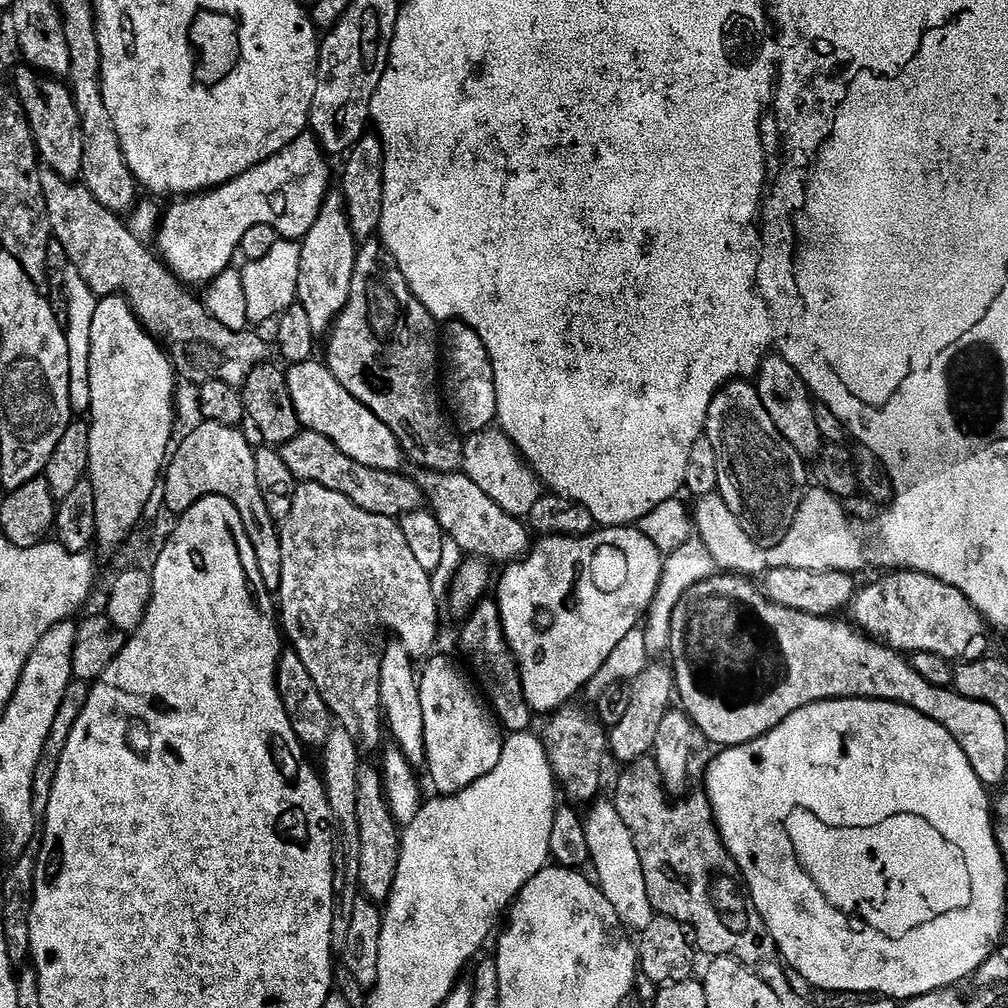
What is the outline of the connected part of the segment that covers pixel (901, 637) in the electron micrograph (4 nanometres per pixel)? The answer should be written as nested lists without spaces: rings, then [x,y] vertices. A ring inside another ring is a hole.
[[[911,570],[891,574],[877,584],[863,585],[852,599],[850,620],[859,631],[896,652],[929,652],[953,662],[984,659],[989,651],[990,628],[962,590],[954,590],[954,586],[946,586],[946,582],[930,574]]]

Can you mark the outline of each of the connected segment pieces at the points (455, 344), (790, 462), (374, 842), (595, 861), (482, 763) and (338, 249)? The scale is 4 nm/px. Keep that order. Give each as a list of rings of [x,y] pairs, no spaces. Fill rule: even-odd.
[[[460,320],[445,323],[442,328],[442,360],[442,396],[451,419],[465,433],[483,433],[489,427],[487,424],[496,420],[496,387],[494,370],[482,338]]]
[[[733,380],[725,384],[710,402],[704,431],[707,440],[714,446],[714,454],[718,454],[716,492],[726,502],[726,506],[730,506],[734,518],[738,518],[744,531],[761,545],[771,546],[783,542],[790,526],[794,526],[794,518],[804,501],[804,487],[810,484],[810,472],[805,457],[800,456],[798,450],[794,450],[794,446],[782,438],[782,434],[778,434],[778,426],[774,426],[770,414],[766,414],[766,406],[762,406],[762,398],[755,383]]]
[[[368,762],[361,763],[358,770],[358,874],[361,893],[377,906],[387,902],[392,893],[394,874],[398,870],[401,835],[401,829],[392,817],[388,798],[384,795],[384,777],[381,769]]]
[[[597,799],[589,807],[593,808],[584,816],[586,842],[590,845],[592,855],[590,864],[591,867],[596,867],[595,879],[598,881],[598,887],[604,891],[606,902],[614,906],[614,914],[618,914],[625,928],[643,930],[650,926],[654,909],[650,902],[650,894],[646,894],[646,878],[642,874],[638,846],[634,846],[634,834],[630,834],[626,822],[622,822],[622,814],[618,814],[615,803],[611,799],[604,799]]]
[[[444,654],[431,655],[420,672],[419,698],[422,699],[422,714],[424,728],[424,755],[426,769],[432,779],[435,790],[442,796],[453,796],[466,786],[474,786],[478,778],[486,778],[494,766],[498,766],[498,758],[502,758],[504,749],[504,734],[499,721],[492,712],[487,699],[477,690],[475,681],[465,670],[461,661],[456,662],[452,657]]]
[[[329,191],[328,197],[322,202],[322,210],[318,210],[318,218],[314,218],[314,226],[310,226],[303,240],[299,241],[299,246],[302,250],[302,266],[298,266],[296,299],[310,318],[310,330],[314,330],[317,334],[324,334],[340,317],[340,311],[350,298],[350,282],[354,282],[354,262],[358,251],[358,241],[356,235],[350,230],[350,218],[346,210],[343,191]]]

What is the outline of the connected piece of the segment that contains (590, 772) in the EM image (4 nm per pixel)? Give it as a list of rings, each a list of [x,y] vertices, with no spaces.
[[[576,706],[557,708],[551,713],[548,733],[543,733],[542,739],[559,787],[576,800],[592,802],[601,795],[600,775],[604,772],[604,759],[610,756],[608,732],[591,711],[572,707]]]

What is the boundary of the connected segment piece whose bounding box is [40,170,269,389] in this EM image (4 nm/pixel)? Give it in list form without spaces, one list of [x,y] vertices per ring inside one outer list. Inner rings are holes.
[[[47,170],[41,171],[40,177],[42,194],[46,194],[46,214],[55,243],[58,248],[60,244],[61,250],[68,255],[67,263],[76,268],[78,274],[82,274],[86,286],[90,286],[92,293],[97,298],[123,296],[141,324],[166,345],[172,367],[175,368],[176,375],[181,381],[189,380],[193,386],[199,386],[217,380],[243,389],[246,378],[250,378],[250,370],[254,370],[269,359],[268,344],[256,333],[259,331],[235,332],[230,330],[230,326],[222,326],[218,318],[208,313],[203,299],[196,297],[195,300],[188,293],[191,291],[176,279],[175,274],[169,270],[159,255],[145,241],[134,238],[129,225],[117,213],[106,210],[106,206],[102,206],[102,202],[98,202],[98,198],[94,198],[92,191],[85,188],[83,183],[67,180]]]

